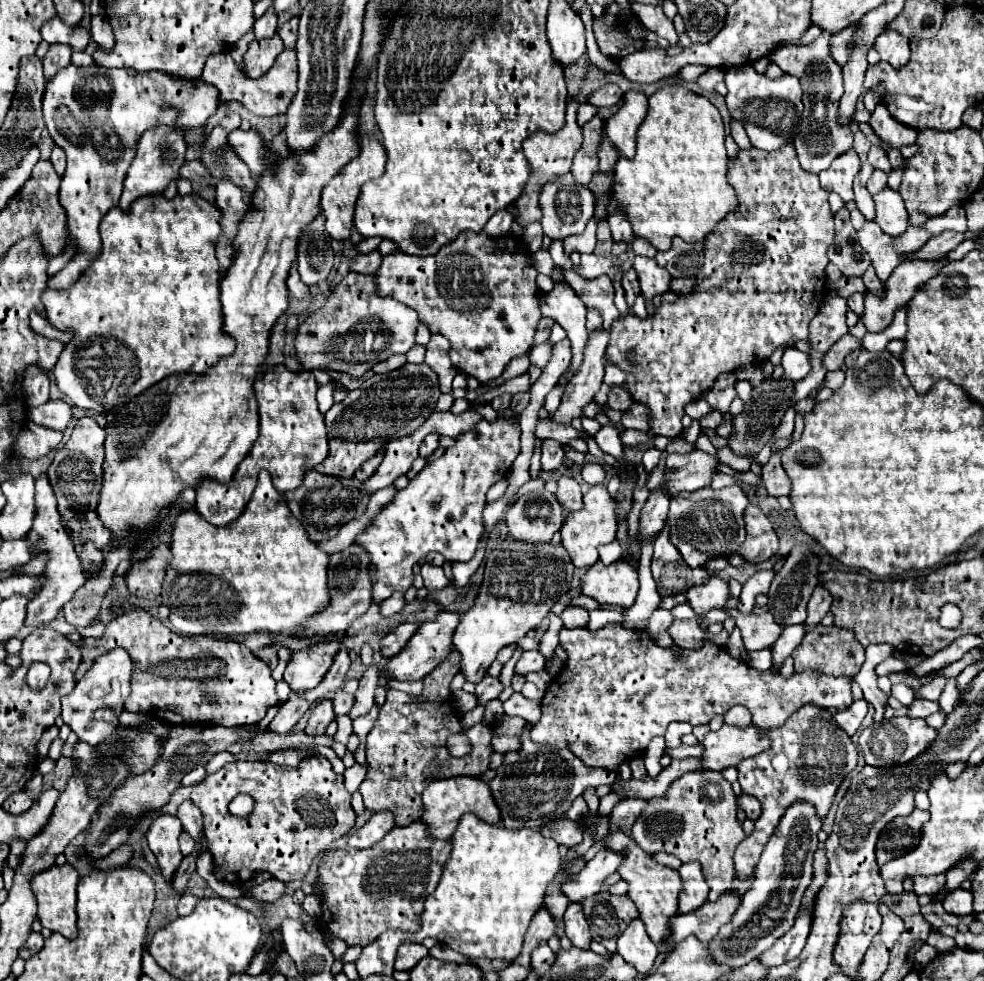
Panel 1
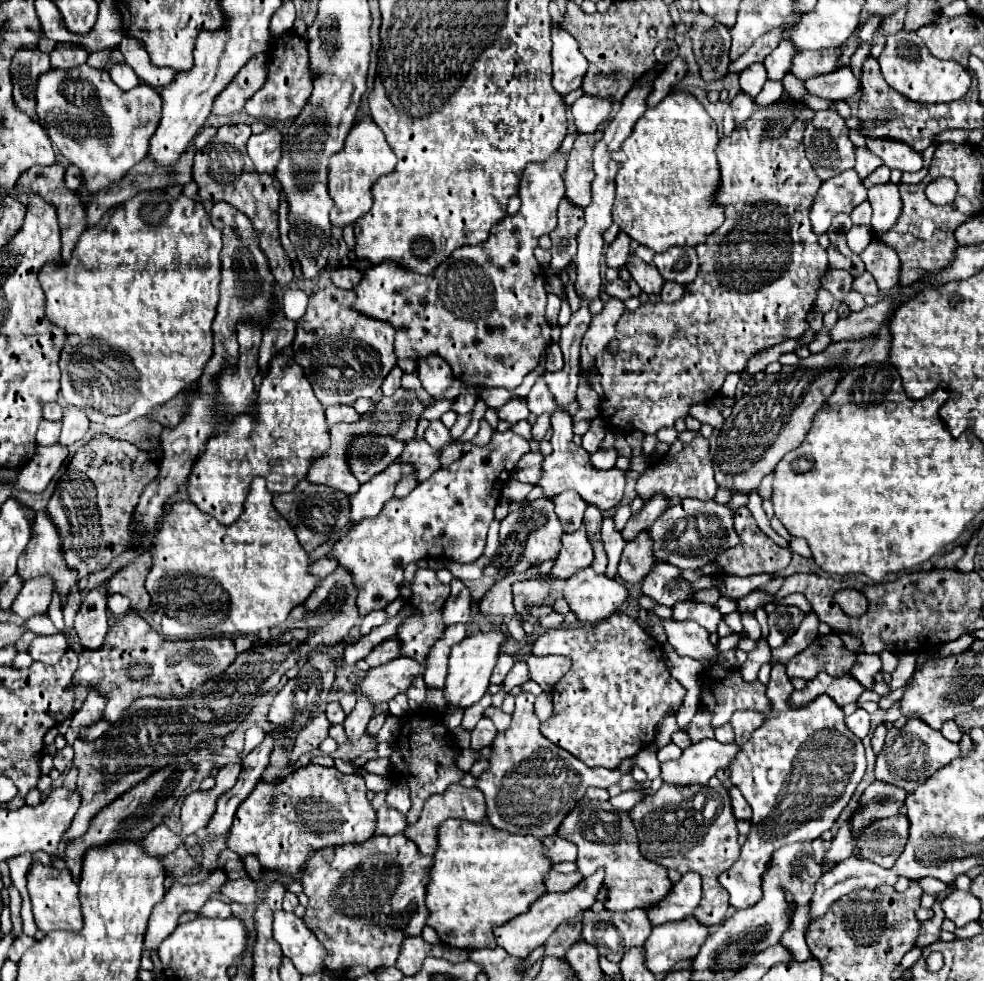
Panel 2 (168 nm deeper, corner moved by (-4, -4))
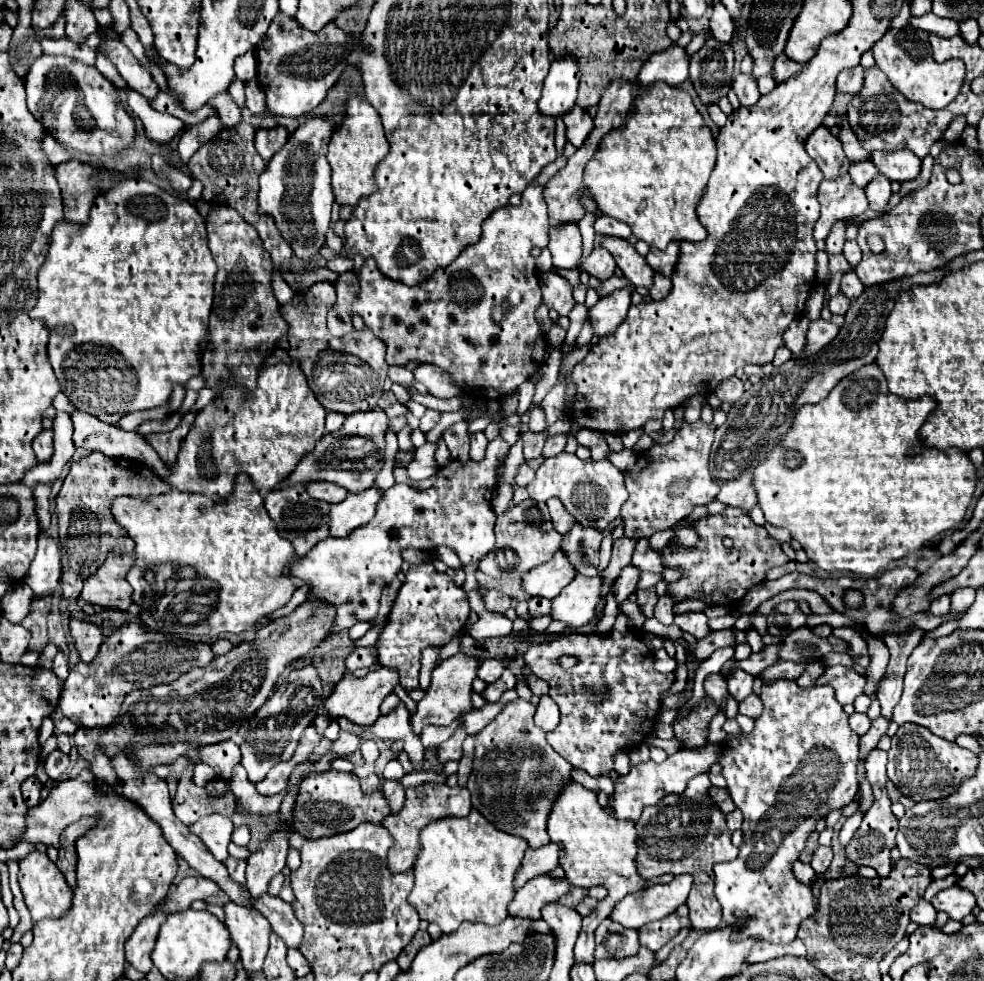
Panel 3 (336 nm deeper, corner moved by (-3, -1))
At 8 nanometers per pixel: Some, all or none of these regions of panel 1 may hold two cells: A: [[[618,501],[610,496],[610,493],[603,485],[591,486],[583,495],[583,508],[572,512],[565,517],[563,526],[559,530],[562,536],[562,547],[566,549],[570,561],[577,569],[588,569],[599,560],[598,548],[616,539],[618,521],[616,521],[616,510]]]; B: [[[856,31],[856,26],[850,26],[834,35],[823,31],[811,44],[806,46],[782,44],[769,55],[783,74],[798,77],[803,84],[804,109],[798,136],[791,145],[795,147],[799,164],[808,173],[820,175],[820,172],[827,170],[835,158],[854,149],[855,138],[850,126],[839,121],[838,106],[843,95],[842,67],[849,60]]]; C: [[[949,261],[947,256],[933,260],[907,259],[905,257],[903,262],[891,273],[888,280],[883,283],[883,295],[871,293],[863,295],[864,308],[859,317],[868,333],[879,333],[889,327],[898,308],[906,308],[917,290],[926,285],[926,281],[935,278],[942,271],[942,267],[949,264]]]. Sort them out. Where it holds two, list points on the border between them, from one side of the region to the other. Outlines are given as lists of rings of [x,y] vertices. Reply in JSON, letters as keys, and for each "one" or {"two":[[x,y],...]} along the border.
{"A":"one","B":{"two":[[831,35],[828,42],[829,53],[841,67]]},"C":"one"}

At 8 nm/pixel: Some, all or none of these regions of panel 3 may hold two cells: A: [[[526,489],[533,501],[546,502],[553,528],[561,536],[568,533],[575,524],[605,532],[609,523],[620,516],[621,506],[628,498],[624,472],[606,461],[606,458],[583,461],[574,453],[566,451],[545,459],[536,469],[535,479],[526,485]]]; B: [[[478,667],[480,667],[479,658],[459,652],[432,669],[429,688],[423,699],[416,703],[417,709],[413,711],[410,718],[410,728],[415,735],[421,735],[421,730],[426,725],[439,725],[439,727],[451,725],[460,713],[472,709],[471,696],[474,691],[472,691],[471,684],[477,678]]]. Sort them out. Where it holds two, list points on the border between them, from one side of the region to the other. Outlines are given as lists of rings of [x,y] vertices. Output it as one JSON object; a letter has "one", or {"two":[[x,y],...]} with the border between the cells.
{"A":{"two":[[546,502],[554,496],[576,523]]},"B":"one"}

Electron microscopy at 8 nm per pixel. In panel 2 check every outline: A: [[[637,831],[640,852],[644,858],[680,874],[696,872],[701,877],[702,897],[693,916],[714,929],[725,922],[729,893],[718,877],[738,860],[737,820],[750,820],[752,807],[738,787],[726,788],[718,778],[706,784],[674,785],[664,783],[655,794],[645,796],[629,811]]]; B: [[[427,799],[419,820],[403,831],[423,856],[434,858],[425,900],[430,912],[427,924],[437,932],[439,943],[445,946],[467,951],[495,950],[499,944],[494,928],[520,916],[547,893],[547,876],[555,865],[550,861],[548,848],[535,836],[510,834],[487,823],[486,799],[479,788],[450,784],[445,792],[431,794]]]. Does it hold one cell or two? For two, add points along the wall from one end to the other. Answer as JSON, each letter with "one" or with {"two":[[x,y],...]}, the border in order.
{"A":{"two":[[729,790],[733,815],[737,819]]},"B":{"two":[[486,823],[478,823],[460,818],[448,818],[437,830],[437,847],[433,857]]}}

